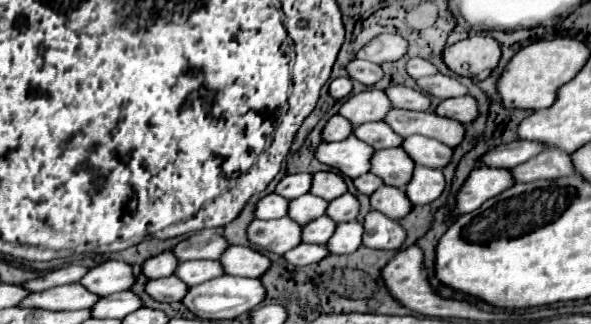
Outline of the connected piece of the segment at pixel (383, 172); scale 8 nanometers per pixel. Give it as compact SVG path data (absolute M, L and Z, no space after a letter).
M389 148L389 150L377 150L371 160L371 172L383 178L385 184L395 188L405 188L409 180L413 178L413 160L409 160L407 152L403 148Z

